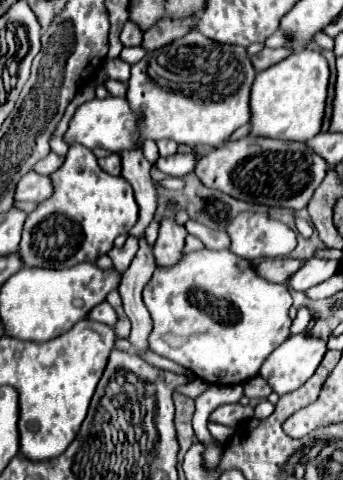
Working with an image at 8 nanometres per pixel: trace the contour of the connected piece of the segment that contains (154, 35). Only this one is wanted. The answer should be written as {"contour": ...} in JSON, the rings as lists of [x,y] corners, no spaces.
{"contour":[[[190,16],[188,20],[160,20],[160,24],[154,24],[152,28],[148,28],[148,32],[144,32],[142,46],[146,50],[156,50],[172,40],[178,40],[180,36],[188,34],[194,28],[196,28],[194,16]]]}

